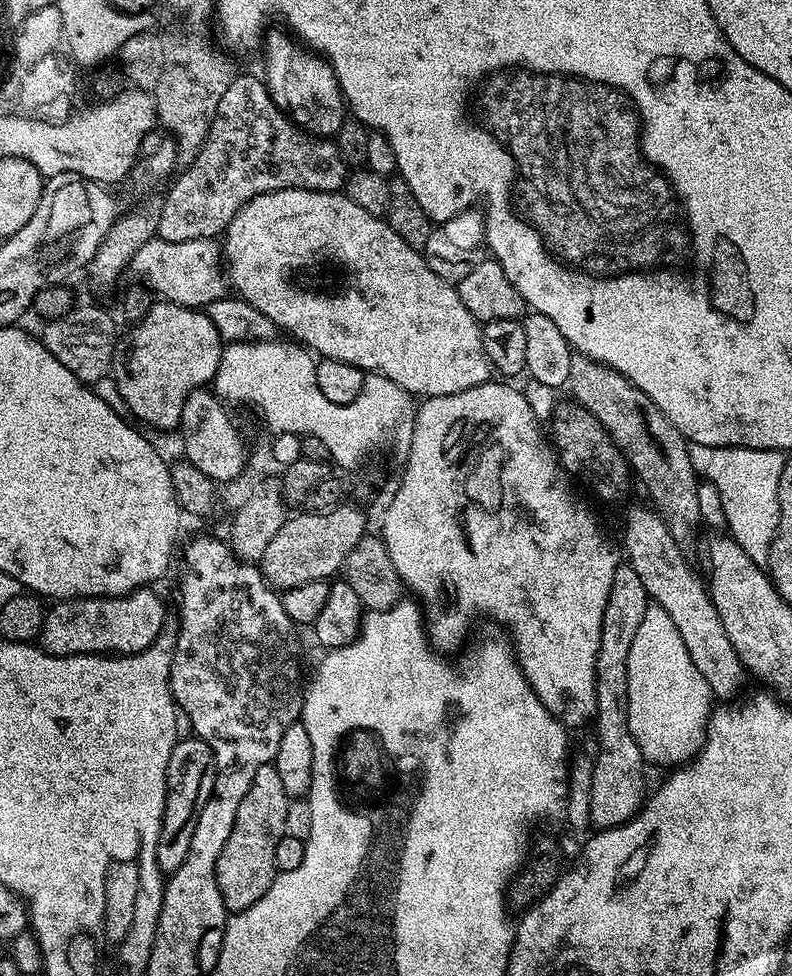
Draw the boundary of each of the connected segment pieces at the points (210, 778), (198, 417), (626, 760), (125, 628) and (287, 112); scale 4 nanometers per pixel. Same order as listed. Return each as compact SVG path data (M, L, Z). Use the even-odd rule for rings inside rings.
M177 739L166 770L168 793L156 851L161 872L171 874L174 870L178 870L178 866L182 866L183 860L186 859L186 850L190 850L190 838L194 835L194 825L198 822L198 814L202 814L202 806L206 806L206 798L210 798L210 790L214 790L215 773L214 754L204 740Z
M207 387L196 388L186 398L186 406L182 406L178 429L180 440L184 443L183 459L198 466L198 470L202 470L206 478L217 482L236 480L244 472L244 440L240 437L235 422L228 417L227 410L229 411L225 401L215 391Z
M622 562L614 570L614 582L610 582L610 598L606 598L606 611L602 614L602 638L598 638L598 662L596 663L596 760L591 761L592 785L590 786L590 820L597 829L613 828L625 824L631 816L640 811L645 799L644 767L646 761L638 742L630 734L628 725L628 663L630 662L630 646L634 646L634 638L638 635L638 626L642 626L642 618L646 614L650 601L646 586L642 586L642 578L632 569L631 564Z
M146 587L124 596L77 596L75 600L55 601L45 611L39 647L55 656L131 654L151 648L166 619L164 604L152 591L156 590Z
M279 31L267 33L266 47L263 49L263 75L266 77L272 103L282 109L284 115L293 124L304 129L308 135L321 138L335 137L346 119L346 105L331 64L303 43L297 42L287 31Z

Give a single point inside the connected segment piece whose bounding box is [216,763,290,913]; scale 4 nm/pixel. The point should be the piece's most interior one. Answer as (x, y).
(246, 869)

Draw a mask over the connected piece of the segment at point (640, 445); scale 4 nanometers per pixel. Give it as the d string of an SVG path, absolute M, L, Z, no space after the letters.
M573 355L567 387L572 388L571 399L594 414L594 418L598 418L608 431L610 438L619 446L620 453L626 457L635 479L637 476L648 487L651 507L664 519L668 533L677 546L691 549L697 525L700 524L700 511L699 481L690 458L689 441L664 417L662 410L646 398L642 390L635 388L620 372L588 356Z

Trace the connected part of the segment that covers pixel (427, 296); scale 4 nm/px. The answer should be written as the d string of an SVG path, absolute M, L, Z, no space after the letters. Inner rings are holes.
M283 188L274 192L274 198L266 200L266 202L270 202L270 204L276 202L278 210L286 212L286 220L288 220L286 222L286 230L288 230L286 250L290 252L290 256L288 254L286 256L276 256L274 254L274 258L266 260L266 264L270 264L270 266L260 266L260 268L258 268L258 264L254 264L254 260L258 260L258 256L238 256L238 222L232 220L222 233L222 264L226 269L226 279L231 291L241 300L249 303L250 306L254 306L255 310L261 311L280 332L289 332L292 335L289 337L293 341L299 342L303 347L315 353L317 357L325 360L350 362L350 366L358 366L364 369L365 373L390 378L390 382L402 386L402 390L406 390L416 398L458 394L462 390L468 390L470 386L489 383L491 376L488 375L493 375L494 369L491 362L486 358L486 350L482 350L481 321L474 319L470 310L466 310L466 306L462 306L462 298L456 293L454 284L450 281L444 281L432 271L423 255L417 249L411 248L388 225L387 219L362 210L362 206L358 206L358 202L354 202L346 194L340 192L311 192L305 188ZM316 260L344 260L344 268L348 268L348 272L356 272L356 276L352 276L352 284L348 284L348 288L352 288L352 292L344 292L344 296L336 296L336 300L324 300L324 296L308 296L308 292L300 292L300 288L296 288L296 284L292 284L292 275L298 274L298 269L304 268L304 264L316 264Z

